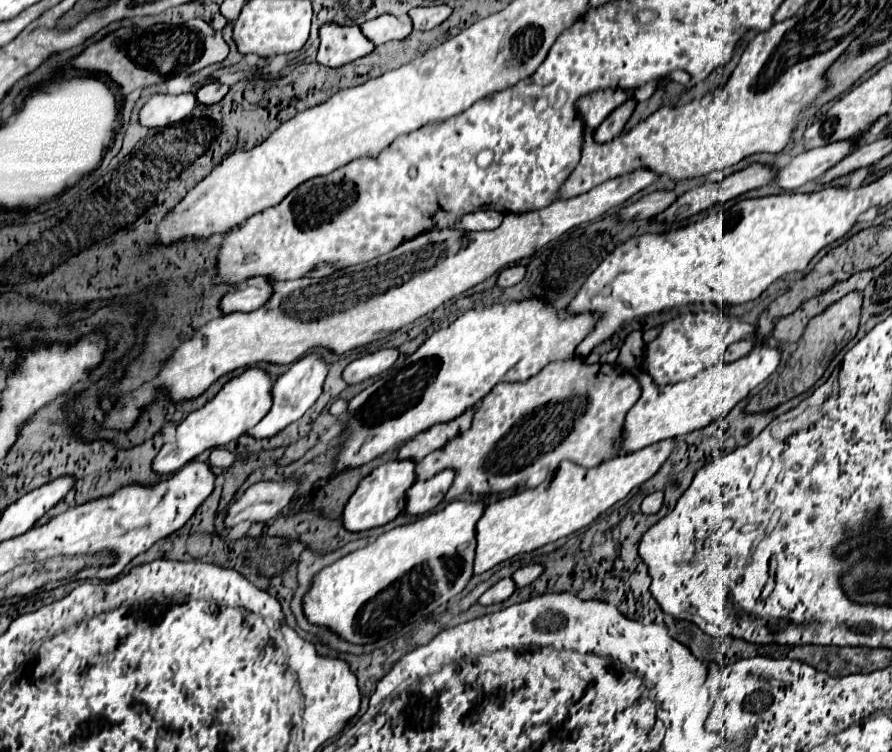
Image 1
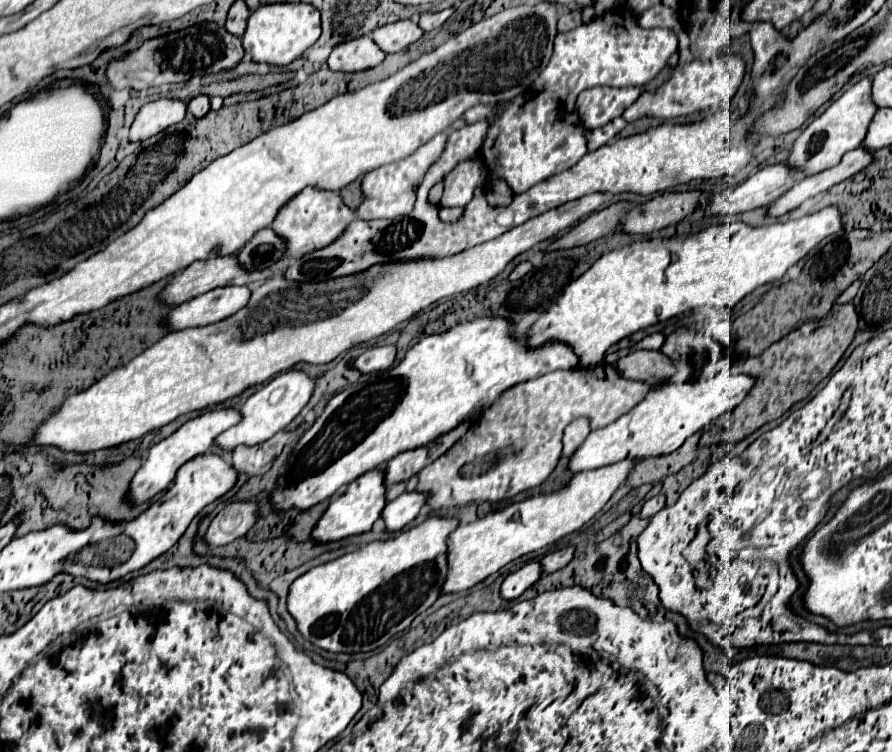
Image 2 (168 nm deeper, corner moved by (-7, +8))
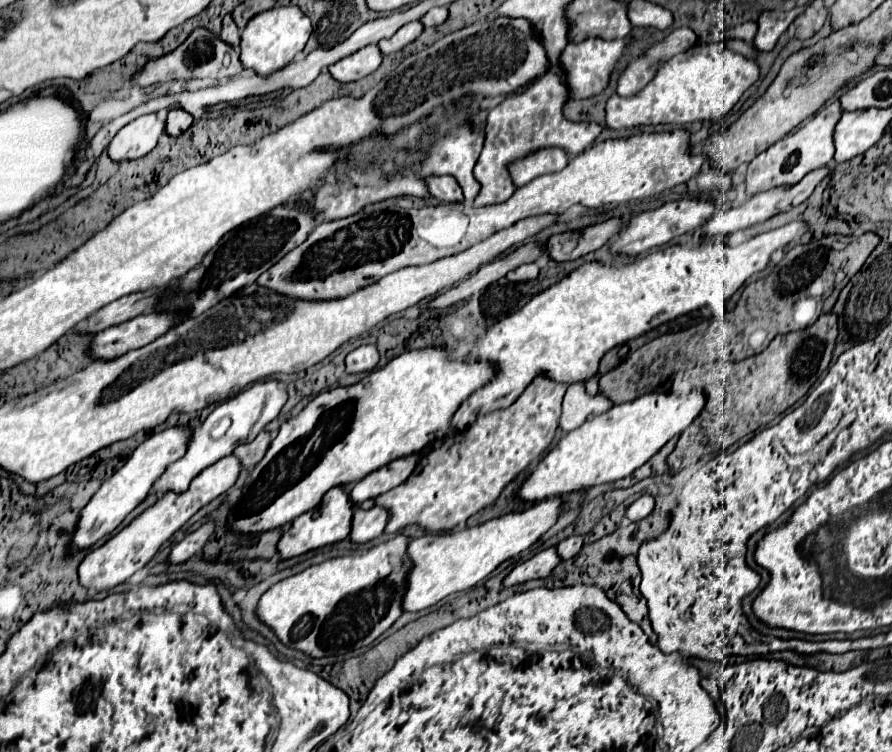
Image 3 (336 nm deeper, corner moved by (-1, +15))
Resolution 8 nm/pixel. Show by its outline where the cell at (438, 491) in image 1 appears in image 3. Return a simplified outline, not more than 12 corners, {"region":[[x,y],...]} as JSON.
{"region":[[357,508],[349,538],[369,542],[383,534],[385,508]]}

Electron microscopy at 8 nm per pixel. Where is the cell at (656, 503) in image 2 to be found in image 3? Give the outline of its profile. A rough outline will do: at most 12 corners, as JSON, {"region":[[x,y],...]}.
{"region":[[643,494],[627,508],[627,518],[639,522],[655,506],[651,494]]}

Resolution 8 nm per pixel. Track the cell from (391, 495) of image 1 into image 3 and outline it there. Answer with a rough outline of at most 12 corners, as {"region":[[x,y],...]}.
{"region":[[331,488],[279,540],[283,558],[347,538],[355,504]]}

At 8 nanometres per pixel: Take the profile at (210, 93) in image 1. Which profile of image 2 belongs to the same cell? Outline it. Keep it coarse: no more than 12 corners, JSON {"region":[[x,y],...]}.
{"region":[[193,97],[187,113],[203,119],[209,111],[209,97]]}

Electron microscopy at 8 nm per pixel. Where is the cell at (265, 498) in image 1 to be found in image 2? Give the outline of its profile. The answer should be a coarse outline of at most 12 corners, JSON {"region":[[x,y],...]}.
{"region":[[229,503],[211,521],[205,543],[227,545],[257,521],[257,505]]}

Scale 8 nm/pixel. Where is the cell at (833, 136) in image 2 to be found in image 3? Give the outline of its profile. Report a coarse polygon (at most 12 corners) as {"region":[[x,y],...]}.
{"region":[[839,98],[755,156],[747,194],[799,182],[833,160]]}

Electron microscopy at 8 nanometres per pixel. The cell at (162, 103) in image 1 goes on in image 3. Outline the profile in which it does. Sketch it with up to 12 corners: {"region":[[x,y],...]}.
{"region":[[139,116],[115,134],[109,156],[119,162],[153,150],[165,120]]}

